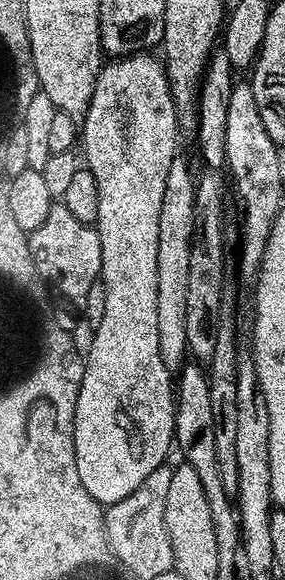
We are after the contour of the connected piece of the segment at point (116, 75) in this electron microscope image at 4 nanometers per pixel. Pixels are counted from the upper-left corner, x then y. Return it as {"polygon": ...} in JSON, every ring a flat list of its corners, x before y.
{"polygon":[[144,51,135,53,132,57,111,59,99,71,99,78,93,87,93,99,89,103,87,112,81,118,81,149,87,156,85,167,92,173,97,187,97,217,94,227,101,243,101,271,99,281,104,287,105,307,101,315,101,323,91,333,91,346,85,349,83,362,83,378,79,384,79,394,75,396,75,462,77,475,93,495,93,499,106,507,115,504,118,500,131,495,143,480,161,467,168,460,167,452,172,452,175,439,175,391,173,388,173,375,165,367,161,359,161,347,157,343,157,231,161,223,161,198,165,195,165,179,169,176,169,163,177,160,175,144,179,141,181,130,175,111,175,100,167,82,167,71,164,62,158,56]]}

